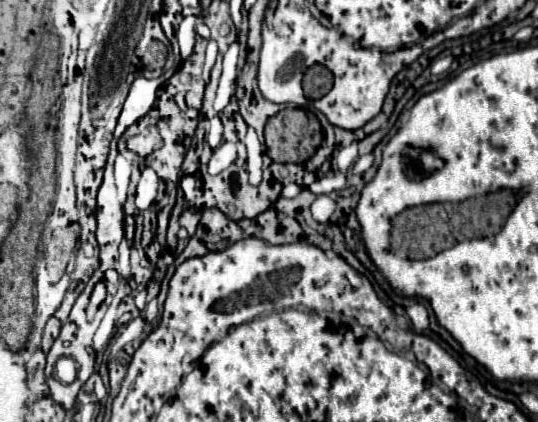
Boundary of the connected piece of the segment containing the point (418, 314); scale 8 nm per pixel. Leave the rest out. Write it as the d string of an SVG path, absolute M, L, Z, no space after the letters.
M414 303L408 307L408 315L410 315L410 321L412 321L412 327L422 333L428 329L428 309L422 305L422 303Z

